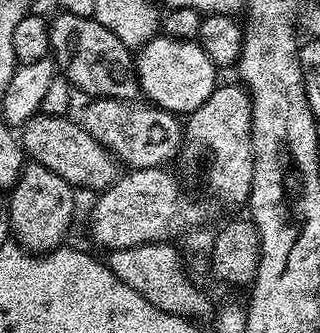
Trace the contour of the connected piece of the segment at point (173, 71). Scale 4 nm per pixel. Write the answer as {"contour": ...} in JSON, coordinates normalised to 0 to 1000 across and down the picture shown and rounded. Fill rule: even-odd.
{"contour":[[[488,108],[475,126],[456,126],[422,174],[422,222],[434,231],[444,291],[469,315],[525,330],[550,348],[597,342],[669,276],[678,237],[678,201],[619,123],[569,126],[550,114]]]}

